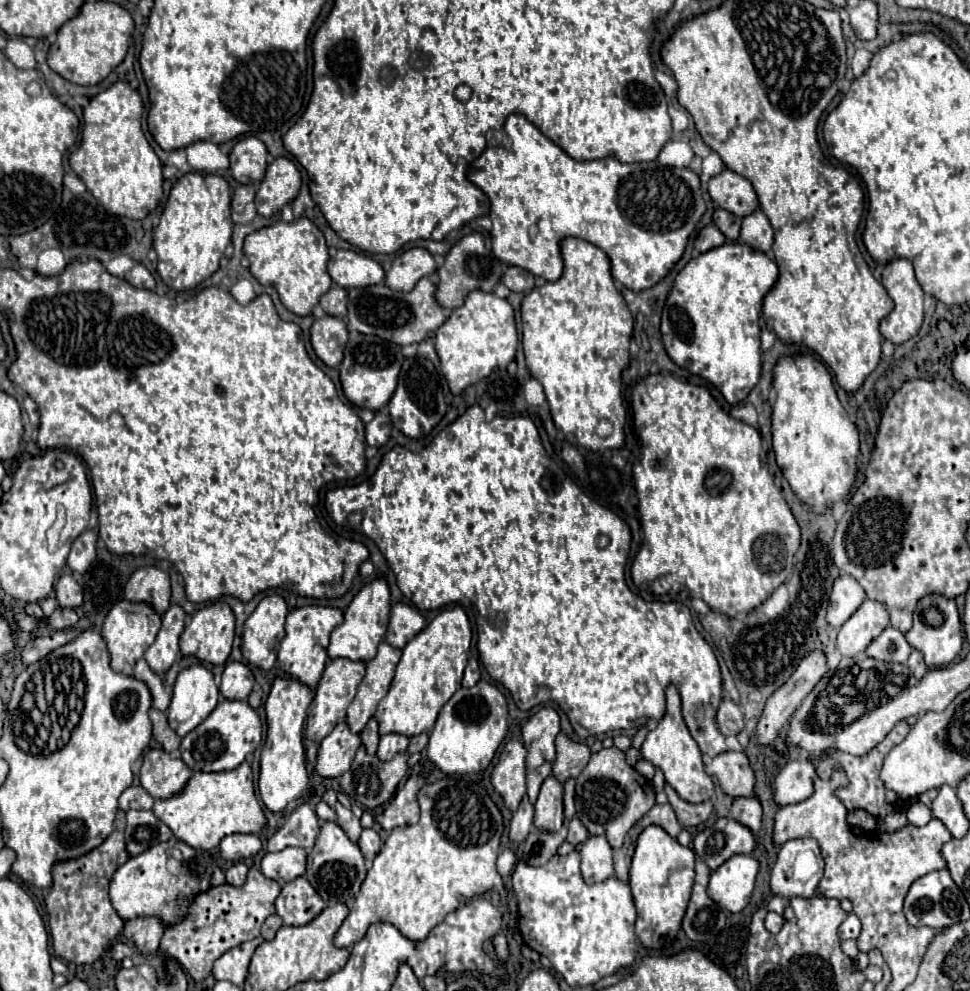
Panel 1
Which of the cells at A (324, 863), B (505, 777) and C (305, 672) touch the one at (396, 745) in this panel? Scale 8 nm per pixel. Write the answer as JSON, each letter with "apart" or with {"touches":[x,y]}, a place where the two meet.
{"A":"apart","B":"apart","C":"apart"}

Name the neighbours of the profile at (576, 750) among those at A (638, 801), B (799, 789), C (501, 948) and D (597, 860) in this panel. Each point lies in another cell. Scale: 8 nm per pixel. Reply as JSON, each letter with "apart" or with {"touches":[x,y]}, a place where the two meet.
{"A":{"touches":[584,767]},"B":"apart","C":"apart","D":"apart"}

